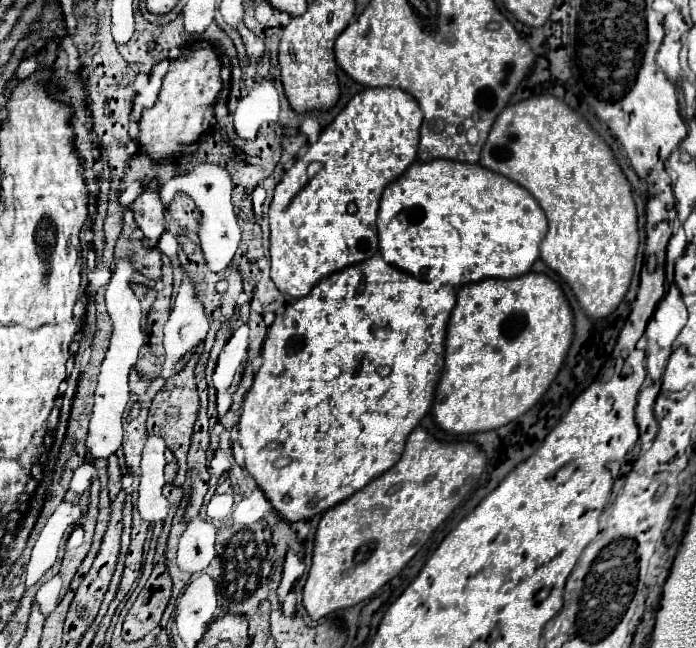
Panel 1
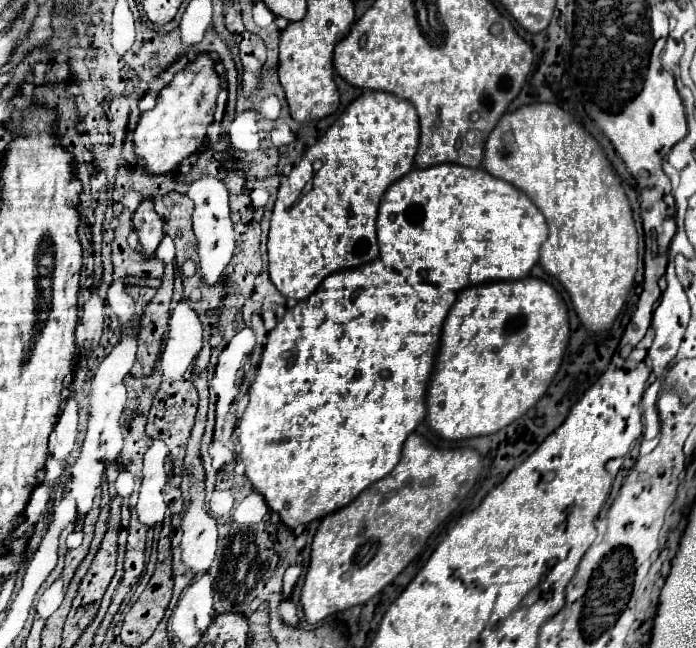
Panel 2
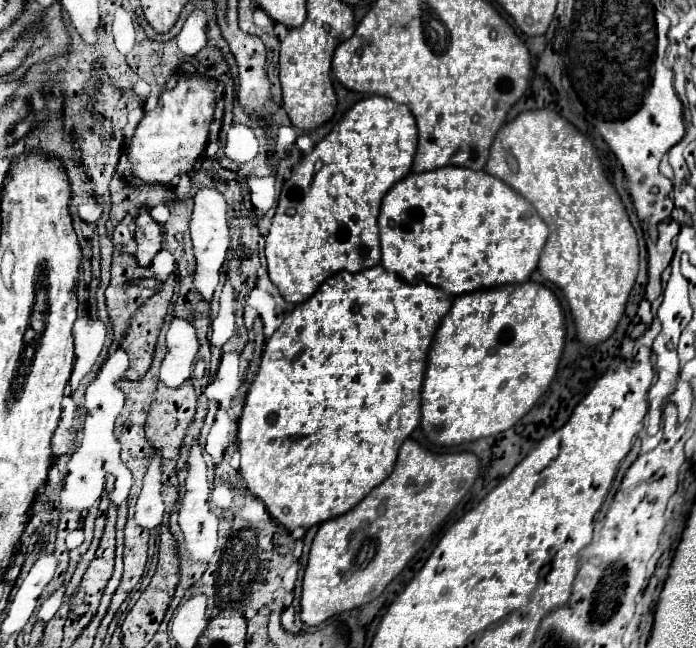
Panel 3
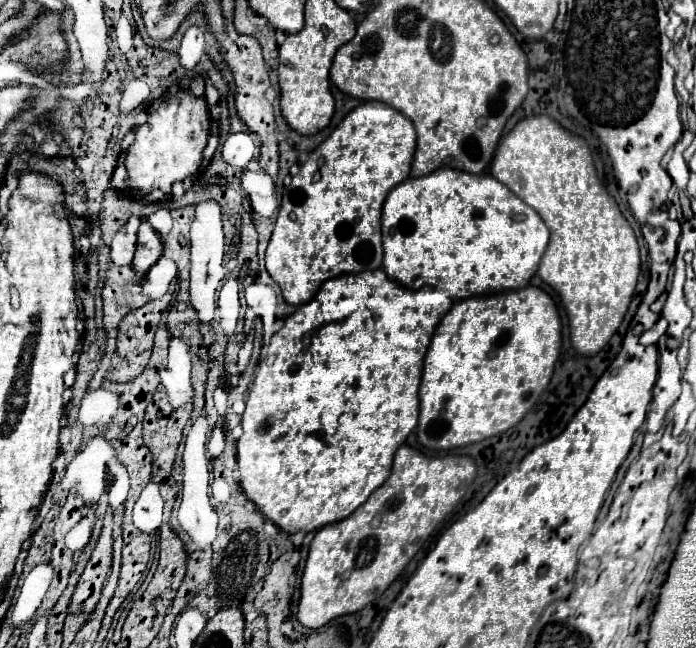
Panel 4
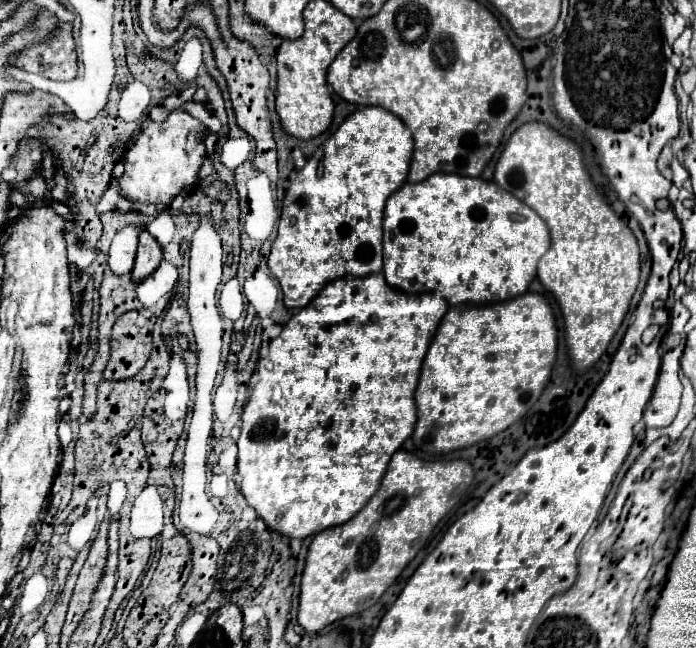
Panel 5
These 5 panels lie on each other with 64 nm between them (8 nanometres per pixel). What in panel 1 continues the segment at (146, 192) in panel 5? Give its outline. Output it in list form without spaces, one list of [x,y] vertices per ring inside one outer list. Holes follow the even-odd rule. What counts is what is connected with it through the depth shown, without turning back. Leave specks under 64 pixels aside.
[[[194,48],[182,52],[170,62],[170,70],[162,80],[162,90],[152,108],[142,110],[140,146],[154,160],[176,158],[184,144],[194,144],[200,134],[210,128],[214,118],[216,96],[222,90],[220,58],[214,48]]]

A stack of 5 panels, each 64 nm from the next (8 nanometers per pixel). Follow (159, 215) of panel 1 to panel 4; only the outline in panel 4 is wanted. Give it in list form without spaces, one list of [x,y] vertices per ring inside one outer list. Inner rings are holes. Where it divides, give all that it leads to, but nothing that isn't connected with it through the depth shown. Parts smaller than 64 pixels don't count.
[[[142,218],[138,228],[138,242],[136,242],[136,256],[132,262],[132,268],[138,274],[146,274],[148,268],[162,256],[162,238],[152,228],[152,224]]]

